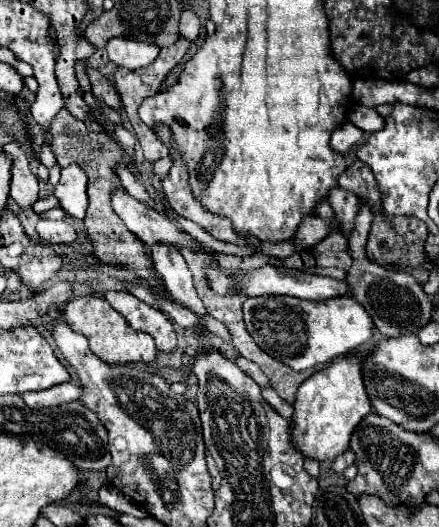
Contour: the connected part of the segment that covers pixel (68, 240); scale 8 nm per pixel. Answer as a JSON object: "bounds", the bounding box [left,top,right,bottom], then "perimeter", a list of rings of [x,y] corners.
{"bounds":[36,219,76,245],"perimeter":[[[40,219],[36,225],[36,231],[42,239],[50,243],[62,243],[62,245],[72,245],[76,241],[76,231],[68,221],[50,221],[50,219]]]}

